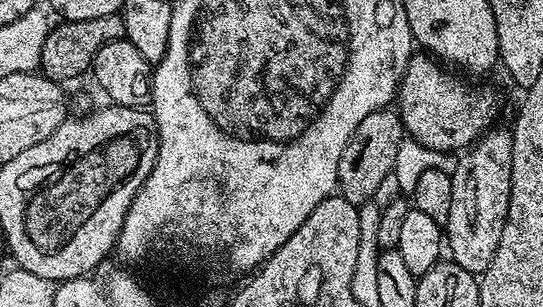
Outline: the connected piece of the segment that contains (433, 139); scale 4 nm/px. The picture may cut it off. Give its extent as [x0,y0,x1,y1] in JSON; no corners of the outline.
[398,51,495,154]

